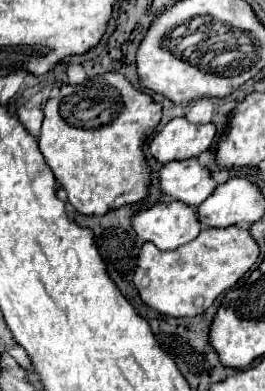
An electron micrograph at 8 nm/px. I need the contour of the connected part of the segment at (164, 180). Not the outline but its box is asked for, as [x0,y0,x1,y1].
[159,160,217,206]

